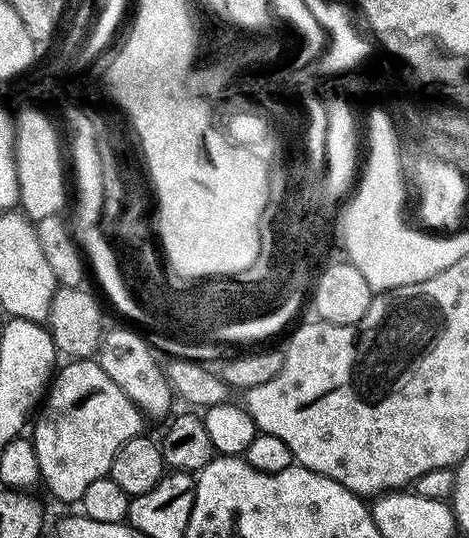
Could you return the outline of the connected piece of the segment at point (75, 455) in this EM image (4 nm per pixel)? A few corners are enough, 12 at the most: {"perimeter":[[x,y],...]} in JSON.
{"perimeter":[[95,359],[55,373],[30,433],[80,502],[146,416]]}

